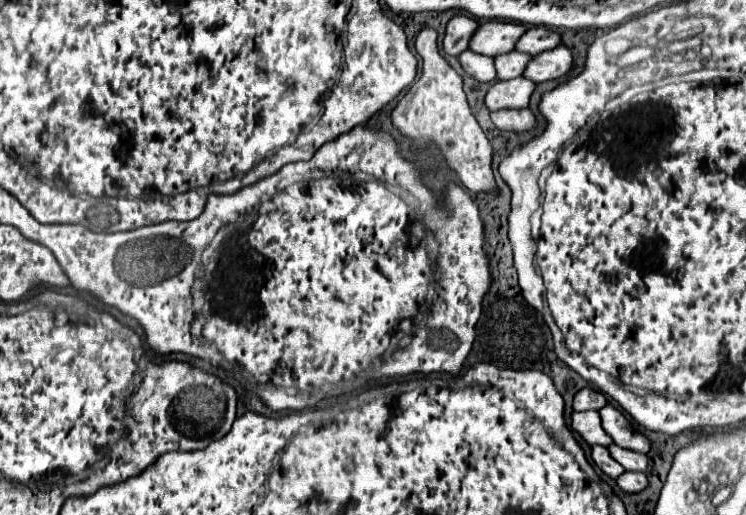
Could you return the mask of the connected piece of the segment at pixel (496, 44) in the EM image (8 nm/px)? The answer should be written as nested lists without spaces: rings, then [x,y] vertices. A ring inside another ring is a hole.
[[[485,22],[477,30],[477,36],[473,36],[471,50],[485,56],[499,56],[507,54],[515,48],[517,40],[525,34],[527,26],[513,24],[513,22]]]

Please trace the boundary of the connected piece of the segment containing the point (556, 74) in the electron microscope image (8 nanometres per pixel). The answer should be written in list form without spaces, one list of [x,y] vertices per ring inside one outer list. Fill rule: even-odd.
[[[557,46],[549,52],[543,52],[541,56],[533,56],[529,68],[525,70],[525,78],[533,82],[545,82],[545,80],[555,80],[573,68],[573,54],[565,46]]]

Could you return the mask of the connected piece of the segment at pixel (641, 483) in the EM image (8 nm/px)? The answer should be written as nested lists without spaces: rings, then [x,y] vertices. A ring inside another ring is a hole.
[[[625,472],[615,482],[625,492],[641,492],[641,490],[645,490],[649,486],[649,480],[647,480],[647,476],[643,472]]]

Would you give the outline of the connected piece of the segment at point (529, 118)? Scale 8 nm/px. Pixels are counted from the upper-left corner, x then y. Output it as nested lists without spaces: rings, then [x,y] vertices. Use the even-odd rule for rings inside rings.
[[[529,108],[523,110],[497,110],[491,112],[491,120],[505,132],[527,132],[537,126],[537,118]]]

